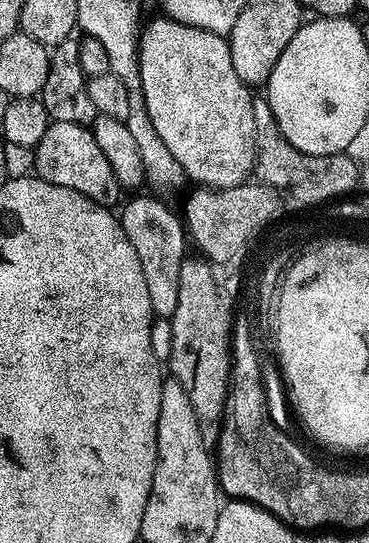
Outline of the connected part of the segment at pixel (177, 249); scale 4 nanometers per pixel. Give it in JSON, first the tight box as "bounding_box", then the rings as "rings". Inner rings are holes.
{"bounding_box":[121,195,188,321],"rings":[[[139,195],[127,204],[122,204],[124,207],[121,222],[125,229],[125,237],[129,237],[133,250],[137,252],[137,261],[141,261],[141,273],[145,273],[145,285],[149,289],[149,305],[152,312],[158,318],[160,315],[163,321],[167,321],[177,309],[181,265],[185,258],[183,250],[186,249],[188,240],[185,238],[184,222],[180,218],[178,220],[163,204],[166,202],[162,198],[147,195]]]}

